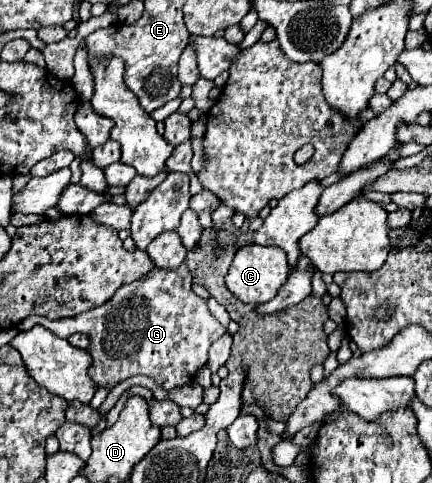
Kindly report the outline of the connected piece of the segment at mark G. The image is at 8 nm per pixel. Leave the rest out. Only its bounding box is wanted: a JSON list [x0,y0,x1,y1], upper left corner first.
[18,264,226,392]

